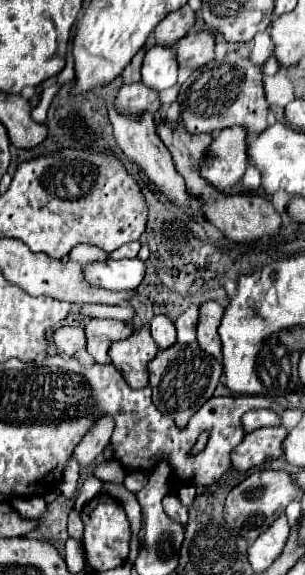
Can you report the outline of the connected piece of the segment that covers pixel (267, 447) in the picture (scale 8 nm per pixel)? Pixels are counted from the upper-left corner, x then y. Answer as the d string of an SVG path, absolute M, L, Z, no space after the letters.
M263 427L247 433L231 453L233 467L239 471L249 471L251 467L283 457L281 441L285 439L285 435L285 427Z

